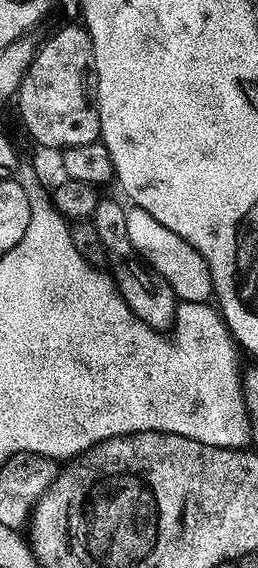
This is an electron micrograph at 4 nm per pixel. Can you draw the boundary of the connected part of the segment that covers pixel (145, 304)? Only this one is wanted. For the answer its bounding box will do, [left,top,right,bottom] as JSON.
[91,199,178,330]

